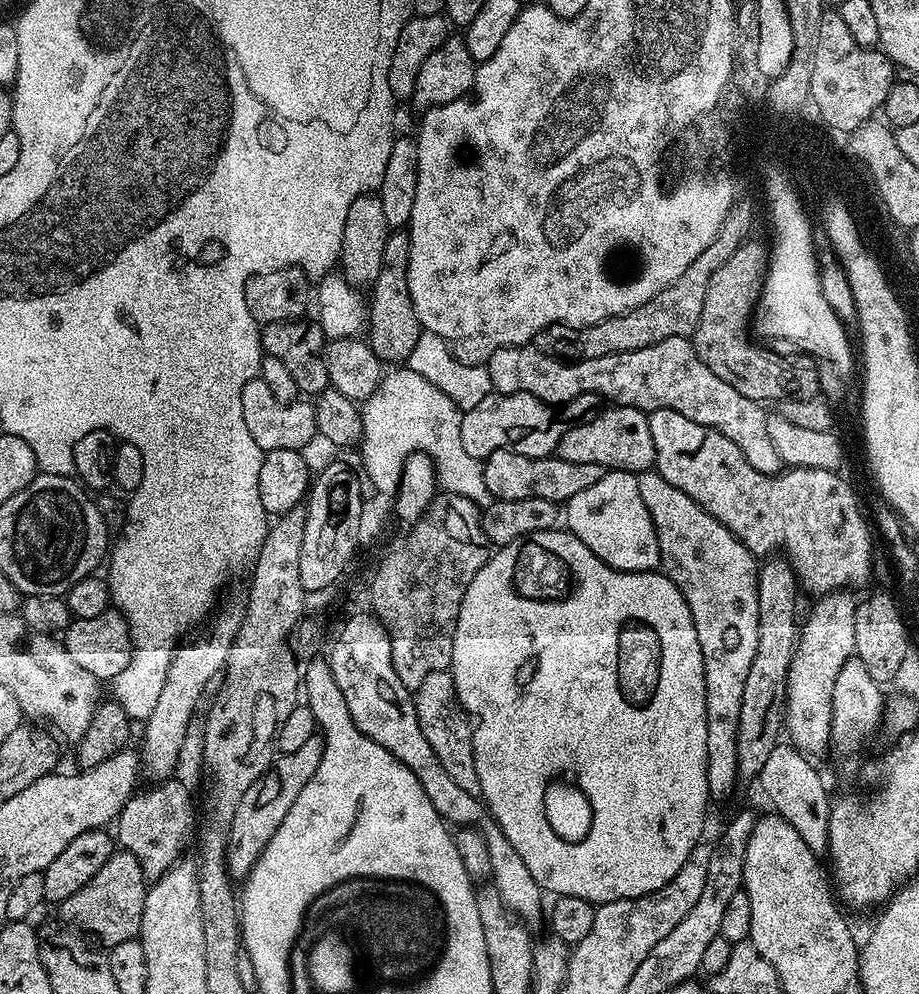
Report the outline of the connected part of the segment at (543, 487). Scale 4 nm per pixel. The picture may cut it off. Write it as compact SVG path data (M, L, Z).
M513 448L494 450L482 462L482 478L486 482L486 490L498 500L513 500L514 498L546 498L557 506L574 497L574 494L589 489L604 476L606 469L594 462L566 462L559 455L530 458Z

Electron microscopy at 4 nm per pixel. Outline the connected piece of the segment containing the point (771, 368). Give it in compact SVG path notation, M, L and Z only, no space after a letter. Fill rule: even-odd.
M749 238L742 246L738 246L738 250L734 250L734 254L730 254L730 258L726 258L726 262L722 262L722 266L718 266L718 270L714 270L714 278L710 278L710 286L706 286L706 302L702 302L702 318L698 318L690 339L696 348L698 359L706 362L706 366L710 366L710 370L714 370L714 374L718 374L722 382L734 386L738 394L746 394L746 398L761 402L769 402L768 400L779 402L791 393L788 391L792 388L792 376L788 373L787 366L778 357L767 356L762 349L755 348L751 338L748 337L750 321L753 319L760 293L764 289L769 253L769 249L767 247L764 249L756 238Z

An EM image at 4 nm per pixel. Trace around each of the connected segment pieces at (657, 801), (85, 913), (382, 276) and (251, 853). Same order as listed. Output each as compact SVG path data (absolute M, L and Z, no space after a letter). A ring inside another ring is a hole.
M555 527L555 528L551 528L551 529L550 529L550 530L546 530L546 531L545 531L545 532L535 532L535 533L534 533L534 534L526 534L526 535L525 535L525 536L523 536L523 537L522 537L522 538L518 538L518 539L517 539L517 540L511 540L511 541L510 541L510 542L509 542L509 544L502 544L502 545L499 545L499 547L497 547L497 548L496 548L496 549L495 549L495 551L493 551L493 552L492 552L492 553L491 553L491 555L489 555L489 557L488 557L488 561L487 561L487 562L485 562L485 564L484 564L484 565L483 565L483 566L482 566L482 570L478 570L478 574L474 574L474 578L473 578L473 579L472 579L472 581L471 581L471 582L470 582L470 586L469 586L469 587L468 587L468 589L467 589L467 590L466 590L466 594L465 594L465 595L464 595L464 597L463 597L463 598L462 598L462 602L461 602L461 603L460 603L460 609L459 609L459 610L458 610L458 622L457 622L457 623L456 623L456 633L455 633L455 634L454 634L454 654L453 654L453 655L452 655L452 666L451 666L451 669L450 669L450 671L451 671L451 674L452 674L452 681L453 681L453 682L454 682L454 686L455 686L455 687L456 687L456 697L458 697L458 698L459 698L459 699L460 699L460 704L461 704L461 705L462 705L462 706L463 706L463 708L464 708L464 711L465 711L465 712L467 712L467 713L468 713L468 715L469 715L469 717L470 717L470 720L471 720L471 723L472 723L472 745L473 745L473 746L474 746L474 766L475 766L475 767L476 767L476 769L477 769L477 770L478 770L478 782L479 782L479 783L480 783L480 796L481 796L481 797L482 797L482 800L483 800L483 803L484 803L484 804L485 804L485 805L486 805L486 808L487 808L487 811L488 811L488 812L489 812L489 813L490 813L490 816L491 816L491 819L492 819L492 820L493 820L493 821L494 821L494 822L495 822L495 823L496 823L496 825L497 825L497 826L499 826L499 827L500 827L500 829L501 829L501 830L502 830L502 834L506 834L506 838L507 838L507 839L508 839L508 841L509 841L509 842L510 842L510 846L514 846L514 850L518 850L518 858L522 858L522 862L526 862L526 870L530 870L530 874L534 874L534 882L538 882L538 883L539 883L539 884L540 884L540 887L541 887L541 889L543 889L543 891L544 891L544 892L545 892L545 893L548 893L548 892L552 892L552 893L551 893L551 895L552 895L552 896L553 896L553 897L557 897L557 896L573 896L573 897L574 897L574 898L582 898L582 899L583 899L583 900L585 900L585 901L586 901L586 902L590 902L590 903L591 903L591 904L595 904L595 905L597 905L597 906L599 906L599 905L601 905L601 904L609 904L609 903L610 903L610 902L618 902L618 901L619 901L619 900L637 900L637 899L638 899L638 897L639 897L639 896L645 896L645 895L646 895L646 894L650 894L650 893L651 893L651 892L657 892L657 891L658 891L658 890L662 890L662 886L666 886L666 882L670 882L670 878L674 878L674 874L678 874L678 870L682 870L682 866L683 866L683 865L684 865L684 864L686 864L686 863L689 863L689 861L691 861L691 860L692 860L692 859L693 859L693 856L692 856L692 851L694 851L694 850L695 850L695 848L696 848L696 843L698 843L698 842L699 842L699 840L700 840L700 831L702 831L702 830L703 830L703 828L704 828L704 815L706 815L706 814L707 814L707 812L708 812L708 803L710 803L710 797L709 797L709 795L708 795L708 783L707 783L707 782L706 782L706 686L705 686L705 685L704 685L704 663L703 663L703 662L702 662L702 650L701 650L701 649L700 649L700 647L699 647L699 646L698 646L698 630L694 630L694 618L690 618L690 606L686 606L686 598L682 598L682 594L681 594L681 593L680 593L680 591L679 591L679 590L678 590L678 586L674 586L674 582L673 582L673 581L672 581L672 580L669 580L669 579L668 579L668 577L667 577L667 576L665 576L665 575L663 575L663 574L661 574L661 573L660 573L660 572L659 572L659 571L656 571L656 570L655 570L655 571L648 571L648 572L620 572L620 571L619 571L619 570L618 570L618 569L614 569L614 568L611 568L611 566L610 566L610 565L607 565L607 564L606 564L606 562L604 562L604 561L603 561L603 560L602 560L602 558L598 558L598 557L596 557L596 556L595 556L595 554L594 554L594 551L592 551L592 550L590 550L590 547L588 547L588 546L586 546L586 544L585 544L585 543L584 543L584 542L582 542L582 541L580 541L580 540L579 540L579 539L578 539L578 537L576 537L576 536L575 536L575 534L574 534L574 533L572 533L572 532L570 532L570 531L567 531L567 530L561 530L561 529L560 529L560 528L559 528L559 527ZM683 668L685 668L685 670L686 670L686 671L688 671L688 672L692 672L692 676L680 676L680 671L682 671L682 670L683 670Z
M116 850L106 866L102 866L102 870L98 870L98 874L94 874L94 878L90 878L90 882L82 886L82 890L70 894L70 898L59 904L59 919L81 934L97 936L104 943L105 949L113 948L118 942L139 937L148 890L149 885L142 866L138 866L138 858L134 858L134 854L129 852Z
M393 231L384 247L382 270L378 270L378 278L370 286L372 300L370 296L370 311L366 316L366 340L372 345L373 354L381 362L388 363L389 360L392 366L407 361L422 331L418 314L414 314L414 302L408 293L409 254L407 231Z
M323 735L312 736L299 750L294 750L294 754L277 755L272 761L272 767L254 782L254 786L250 786L250 790L246 790L246 794L242 794L242 802L238 802L238 810L234 810L234 818L228 827L226 862L229 877L233 881L240 882L248 877L266 842L270 842L274 830L282 826L282 818L286 818L290 806L294 806L294 798L298 798L298 794L302 794L302 786L314 778L314 770L318 770L323 753Z

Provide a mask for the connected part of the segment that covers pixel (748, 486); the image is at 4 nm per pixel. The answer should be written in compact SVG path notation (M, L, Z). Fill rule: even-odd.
M659 408L648 413L648 421L650 435L654 438L655 471L666 478L670 486L682 490L682 494L694 498L698 506L718 518L718 522L722 522L730 534L737 536L752 551L753 556L764 558L784 548L783 555L796 571L799 587L815 594L847 589L851 580L856 584L867 582L872 572L872 536L868 533L870 524L868 520L864 521L851 486L840 474L809 468L788 468L775 476L767 476L754 470L754 466L742 458L742 450L738 450L730 438L710 426L690 422L690 418L678 414L678 410Z

